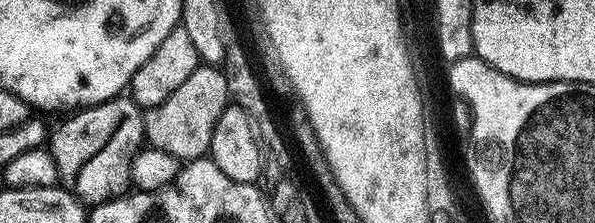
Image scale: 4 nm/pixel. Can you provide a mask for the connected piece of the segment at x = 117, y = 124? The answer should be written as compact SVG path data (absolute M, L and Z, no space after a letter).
M124 96L76 110L51 133L51 152L57 164L58 178L62 182L73 181L73 196L89 207L112 201L130 188L133 161L145 141L143 110Z

